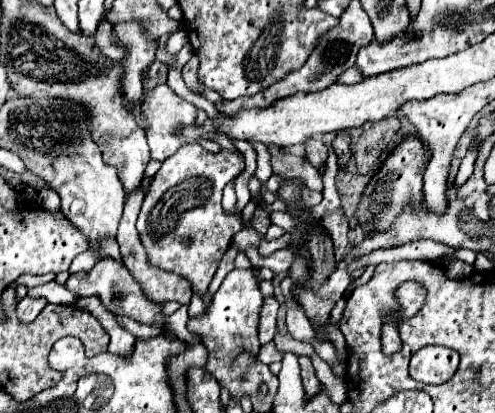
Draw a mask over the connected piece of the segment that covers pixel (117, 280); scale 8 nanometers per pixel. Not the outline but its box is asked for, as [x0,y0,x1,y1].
[65,258,165,326]

